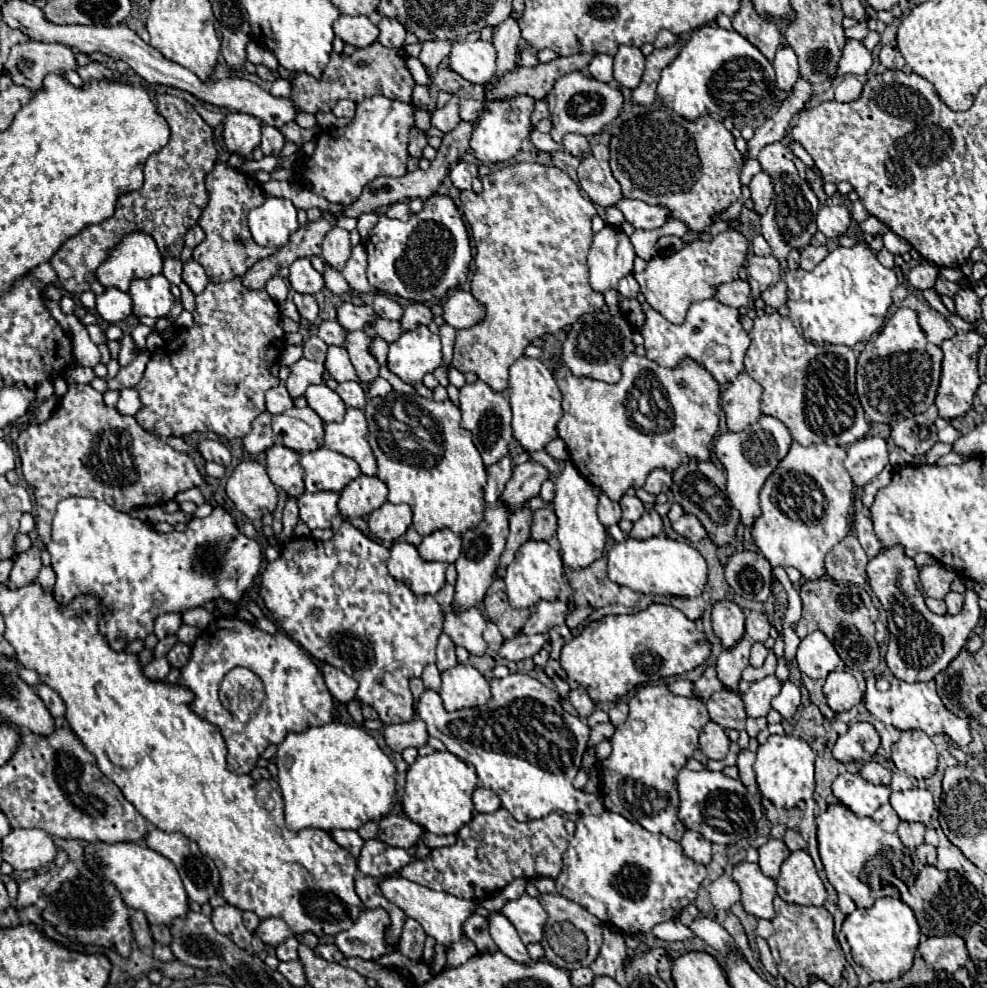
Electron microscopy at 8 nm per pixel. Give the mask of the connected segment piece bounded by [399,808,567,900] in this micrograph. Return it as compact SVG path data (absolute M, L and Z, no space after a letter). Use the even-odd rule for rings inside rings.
M499 808L497 812L491 812L491 814L475 814L473 820L469 824L465 824L465 828L459 830L457 842L453 846L431 850L429 856L409 862L399 874L405 876L407 880L415 880L417 884L423 884L431 890L443 890L447 894L453 894L453 896L465 898L465 900L483 900L483 898L495 896L513 878L531 880L537 876L547 876L547 878L555 880L563 868L565 848L567 848L567 832L565 832L561 814L547 814L545 818L539 818L539 820L517 822L505 808Z

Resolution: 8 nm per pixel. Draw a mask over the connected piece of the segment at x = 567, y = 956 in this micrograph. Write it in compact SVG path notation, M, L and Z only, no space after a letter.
M557 892L541 894L539 902L543 904L543 908L547 912L547 922L545 922L545 930L543 930L543 938L541 938L541 946L545 950L545 960L549 960L551 964L565 968L565 970L589 966L597 958L599 948L603 944L601 920L597 920L597 916L593 916L591 912L581 908L577 902L565 898Z

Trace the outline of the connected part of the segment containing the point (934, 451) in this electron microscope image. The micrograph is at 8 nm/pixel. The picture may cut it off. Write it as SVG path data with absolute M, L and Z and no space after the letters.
M937 442L927 454L925 454L925 458L923 458L923 462L921 464L927 464L927 466L933 466L941 456L945 456L945 454L949 454L953 448L951 446L947 446L947 444L941 444L941 442Z

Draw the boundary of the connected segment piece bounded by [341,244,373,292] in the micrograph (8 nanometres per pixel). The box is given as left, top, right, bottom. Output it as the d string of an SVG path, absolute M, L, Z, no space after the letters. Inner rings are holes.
M359 244L359 246L353 246L353 252L351 252L351 258L347 260L345 268L341 270L343 278L347 280L347 284L355 290L355 292L373 292L373 288L369 286L366 276L367 268L367 253L365 248Z

